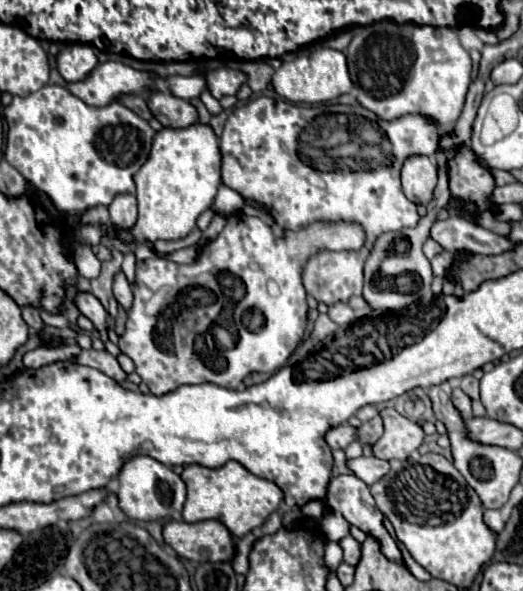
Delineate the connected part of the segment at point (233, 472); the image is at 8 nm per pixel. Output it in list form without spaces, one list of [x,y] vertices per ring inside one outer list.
[[[229,460],[219,468],[205,468],[199,464],[189,464],[181,472],[183,482],[187,484],[187,500],[183,506],[185,522],[201,522],[201,520],[219,520],[227,526],[227,530],[235,536],[245,536],[253,528],[261,526],[263,520],[275,512],[283,500],[283,492],[271,480],[259,478],[251,474],[237,460]]]

